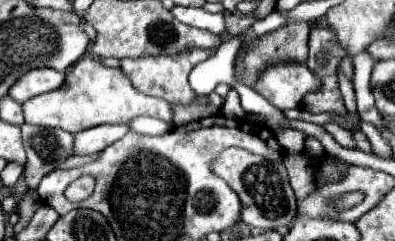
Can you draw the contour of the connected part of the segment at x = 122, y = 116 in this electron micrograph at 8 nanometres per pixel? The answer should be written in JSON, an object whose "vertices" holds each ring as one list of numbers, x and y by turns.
{"vertices":[[83,56,65,78,65,88,29,98,23,104,23,116,27,124,61,128,67,132,77,132,101,124,125,124,133,116,153,116,163,122,173,124,173,110,163,98,145,96,133,88,129,78,119,68,103,66,91,56]]}

